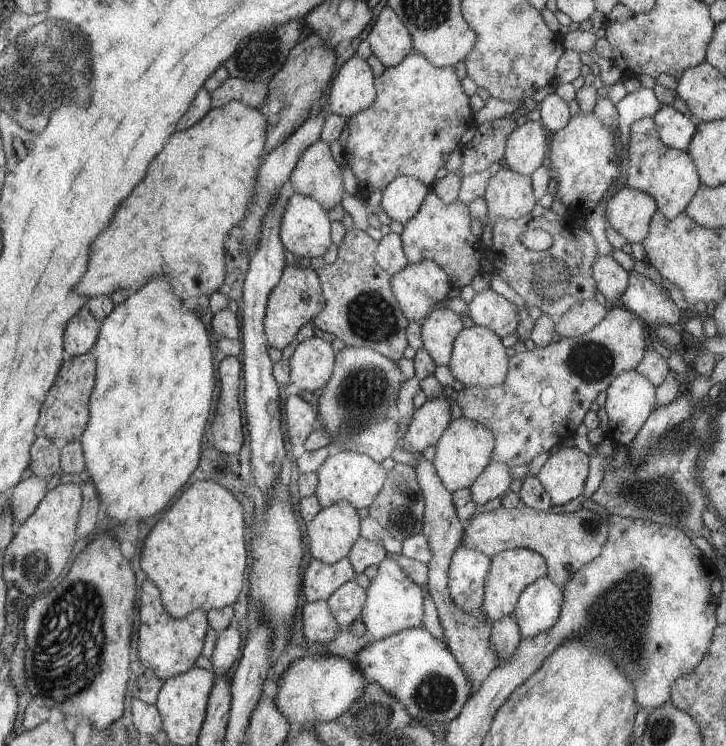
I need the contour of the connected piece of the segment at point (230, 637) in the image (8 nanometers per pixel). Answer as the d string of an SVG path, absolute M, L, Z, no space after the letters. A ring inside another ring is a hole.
M233 623L230 627L221 630L216 638L211 658L214 673L226 674L232 668L232 664L240 660L240 652L242 652L242 640L237 625Z

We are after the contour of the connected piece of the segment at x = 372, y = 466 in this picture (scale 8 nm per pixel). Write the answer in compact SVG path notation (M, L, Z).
M338 450L328 456L317 470L317 487L315 497L320 503L320 508L325 509L336 502L351 502L355 507L368 508L377 500L378 494L384 488L388 479L386 478L386 469L380 464L376 464L370 456L350 451Z

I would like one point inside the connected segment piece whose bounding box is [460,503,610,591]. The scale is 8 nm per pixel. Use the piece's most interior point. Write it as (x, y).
(568, 541)

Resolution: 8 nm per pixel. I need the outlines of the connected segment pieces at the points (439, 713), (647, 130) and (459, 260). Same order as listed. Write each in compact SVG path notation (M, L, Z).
M423 627L406 629L401 633L380 640L370 639L369 644L366 644L362 650L358 650L352 656L352 659L358 663L358 666L365 673L368 684L379 684L384 690L393 694L396 700L405 703L406 710L409 711L414 722L418 724L442 722L442 724L447 725L454 718L460 716L461 710L469 701L470 694L473 693L473 683L470 682L468 675L461 663L457 661L453 651L449 649L445 642L435 638Z
M653 117L636 120L630 126L629 162L626 187L651 194L657 201L658 211L667 219L676 218L685 212L689 202L701 188L696 165L687 151L666 146L659 134L659 127Z
M430 193L425 198L420 212L403 226L401 240L408 263L418 264L425 260L439 263L453 279L454 286L459 289L470 284L472 276L480 272L484 246L480 246L480 240L476 236L472 236L468 206L460 200L450 204L438 198L437 194Z

